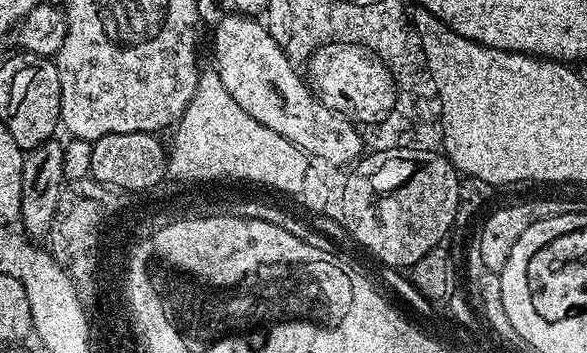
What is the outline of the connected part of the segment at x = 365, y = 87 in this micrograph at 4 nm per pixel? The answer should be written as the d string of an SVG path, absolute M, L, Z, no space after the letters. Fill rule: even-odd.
M330 43L324 51L324 67L311 67L306 72L316 98L332 111L347 115L359 125L363 119L380 119L392 107L392 83L384 75L384 63L372 51L350 44Z

